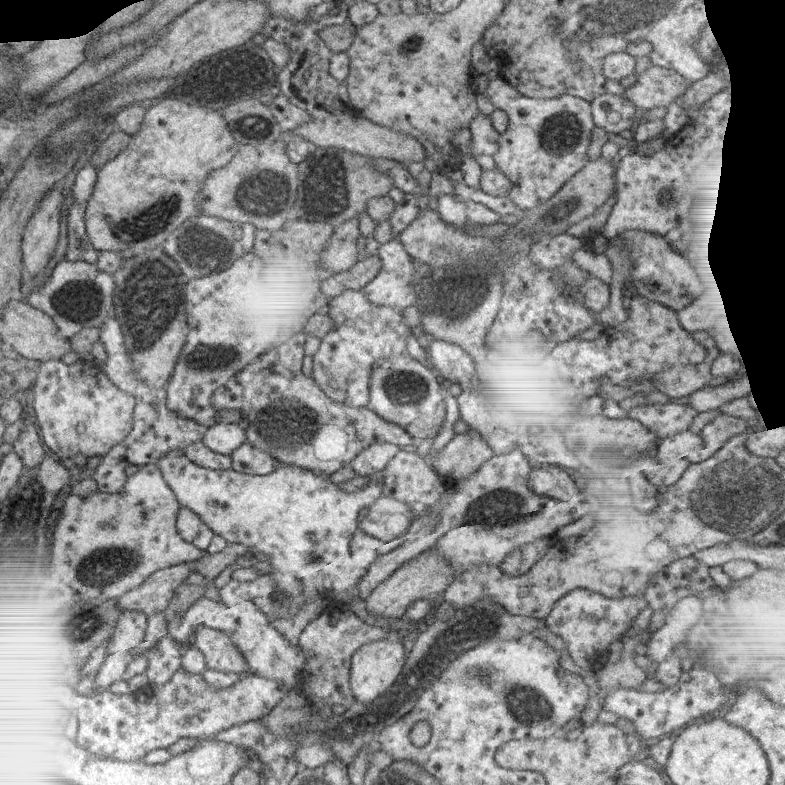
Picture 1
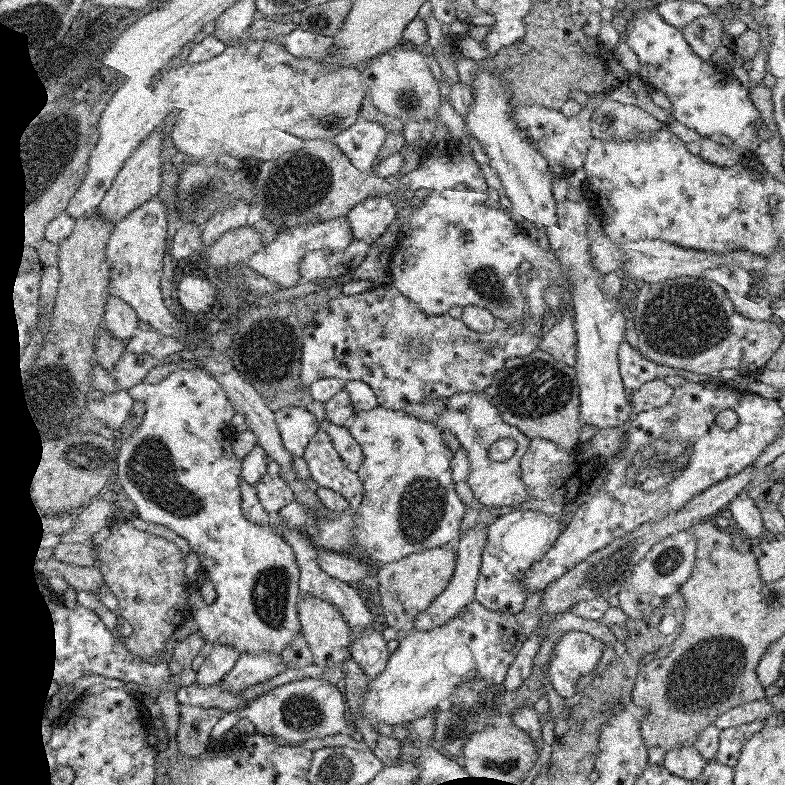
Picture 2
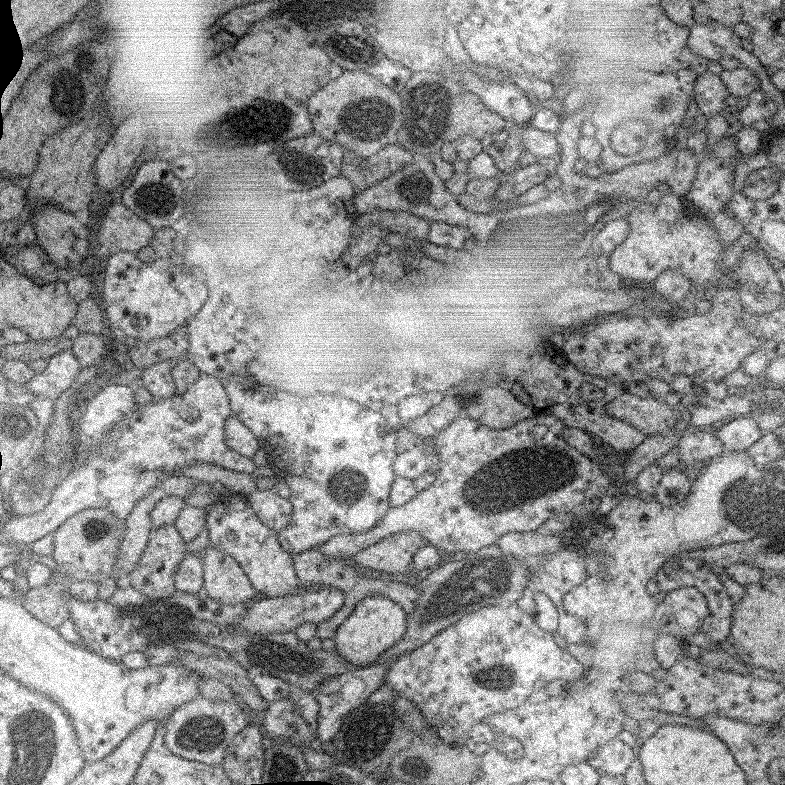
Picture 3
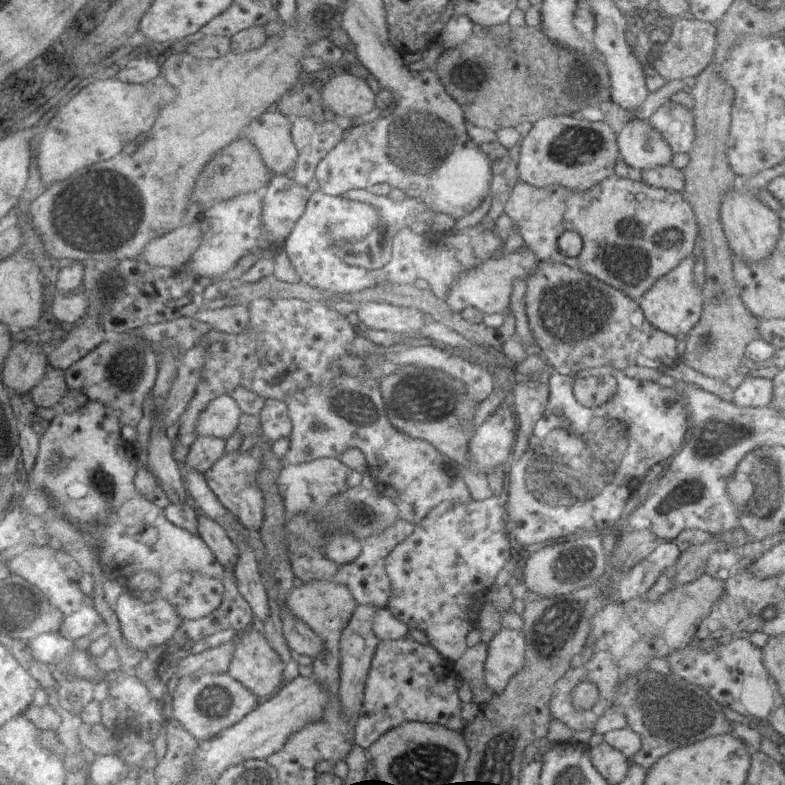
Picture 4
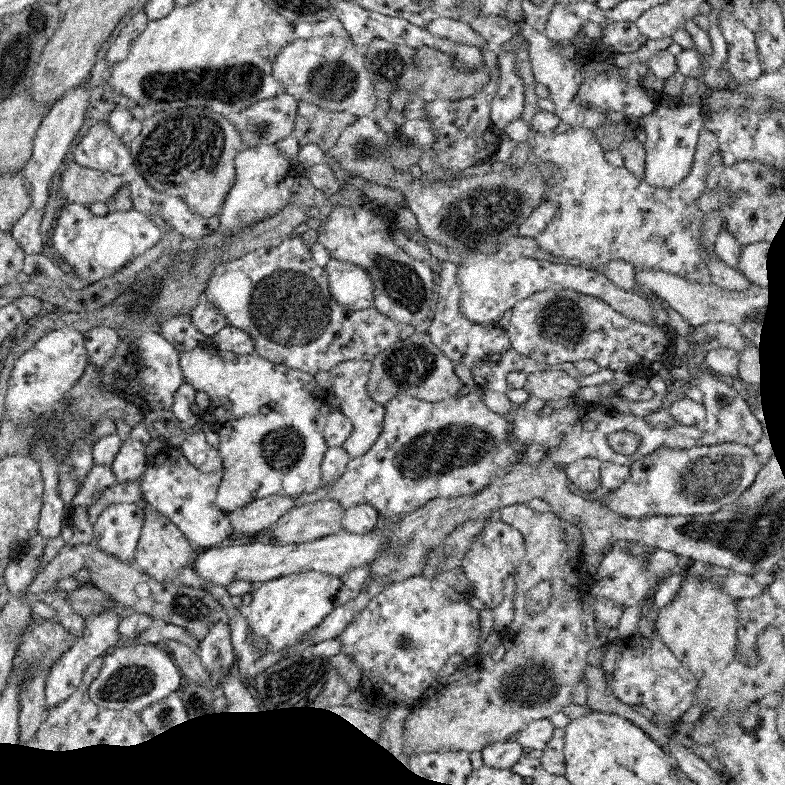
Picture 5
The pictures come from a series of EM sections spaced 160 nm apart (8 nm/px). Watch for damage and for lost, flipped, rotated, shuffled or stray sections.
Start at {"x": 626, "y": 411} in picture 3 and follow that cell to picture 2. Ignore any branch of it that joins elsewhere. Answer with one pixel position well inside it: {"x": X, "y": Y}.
{"x": 655, "y": 394}

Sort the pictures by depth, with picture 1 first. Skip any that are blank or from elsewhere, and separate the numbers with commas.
1, 3, 5, 2, 4

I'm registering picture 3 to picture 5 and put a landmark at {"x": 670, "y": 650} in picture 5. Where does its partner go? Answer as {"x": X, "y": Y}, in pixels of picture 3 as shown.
{"x": 746, "y": 669}

